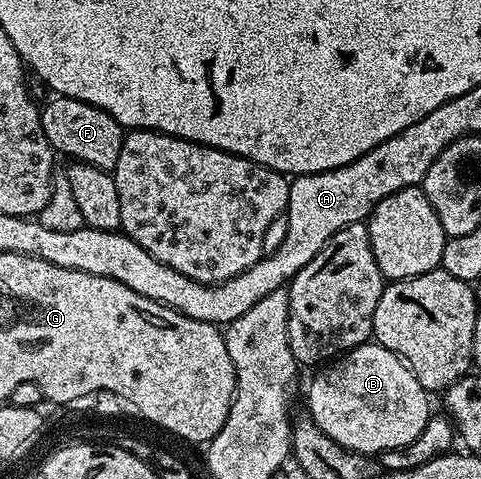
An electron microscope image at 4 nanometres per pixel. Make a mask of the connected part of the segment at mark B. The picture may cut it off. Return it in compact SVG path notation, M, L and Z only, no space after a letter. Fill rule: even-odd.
M370 342L350 348L318 372L307 392L308 415L328 437L345 449L361 455L377 456L377 453L387 450L406 449L417 437L424 435L429 420L429 394L419 385L410 368L382 344Z

